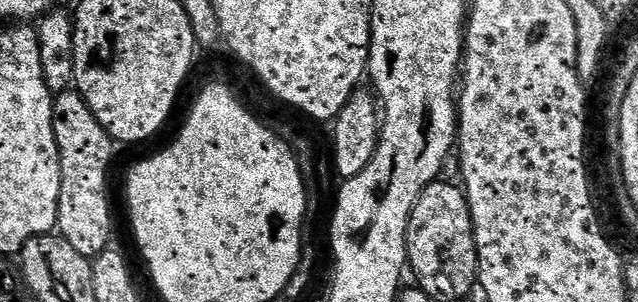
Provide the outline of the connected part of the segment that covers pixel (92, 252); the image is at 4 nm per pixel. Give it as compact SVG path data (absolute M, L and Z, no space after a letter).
M69 88L63 94L55 93L52 132L56 136L60 156L60 196L58 197L57 233L80 256L95 259L110 242L110 202L106 199L106 173L110 170L110 157L116 143L110 133L92 116L88 104L77 89Z

